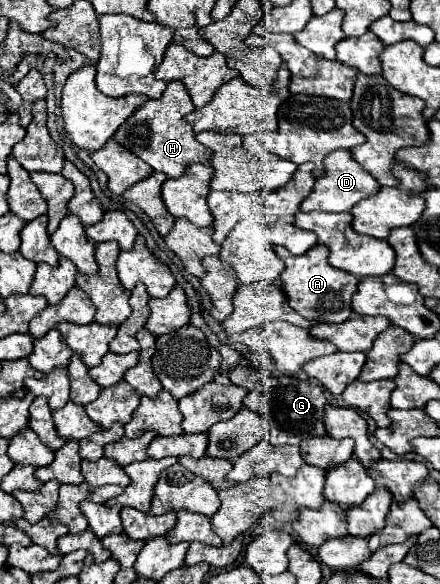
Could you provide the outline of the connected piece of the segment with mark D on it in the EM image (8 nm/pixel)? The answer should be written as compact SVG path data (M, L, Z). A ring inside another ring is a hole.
M334 150L334 152L330 152L326 156L324 166L326 166L326 176L316 180L312 194L302 202L304 212L312 212L312 210L348 212L348 210L354 208L354 204L358 204L366 196L372 196L372 194L376 194L380 190L380 184L358 162L354 162L354 158L350 156L350 150Z

